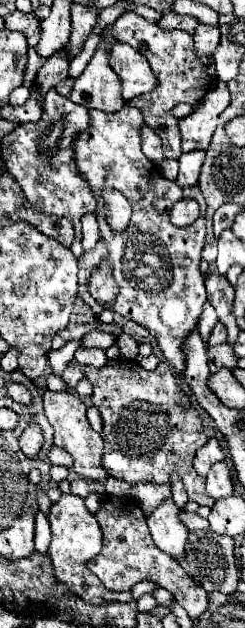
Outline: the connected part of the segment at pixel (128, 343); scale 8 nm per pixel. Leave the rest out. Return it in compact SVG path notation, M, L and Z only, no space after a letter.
M120 333L116 343L118 343L118 347L120 347L120 351L122 351L122 357L124 357L124 359L136 359L136 357L138 357L138 343L136 343L130 335Z

